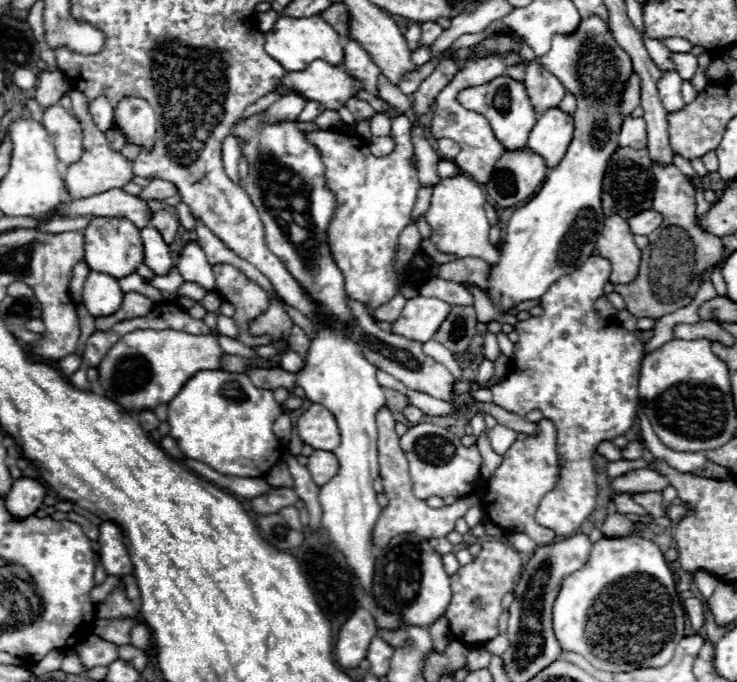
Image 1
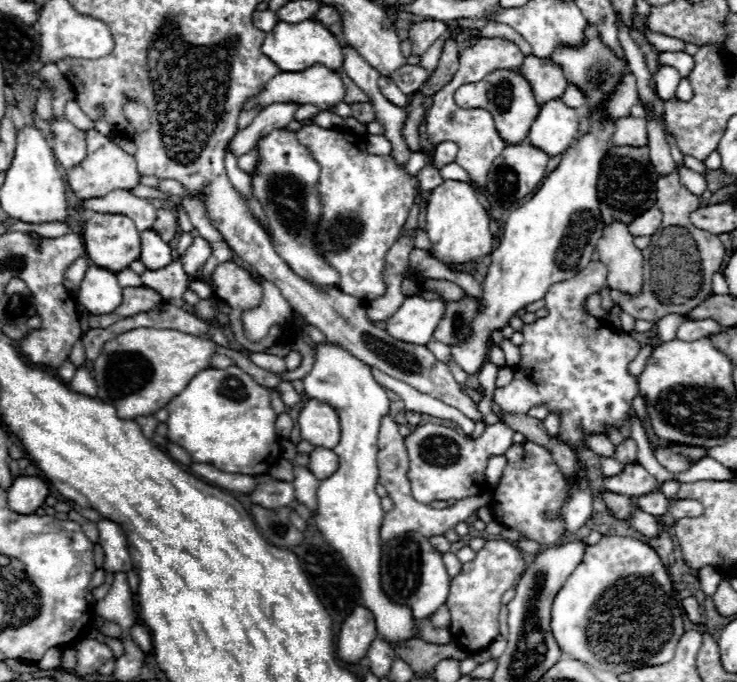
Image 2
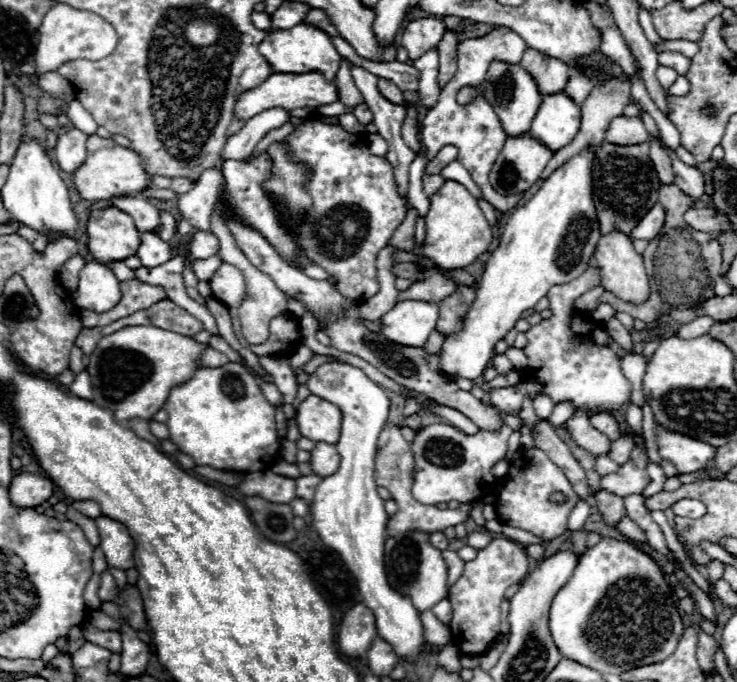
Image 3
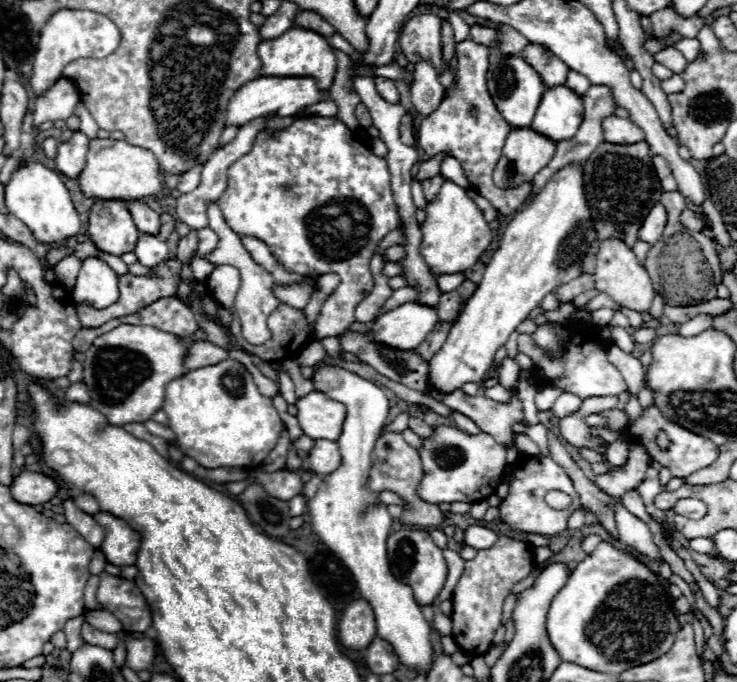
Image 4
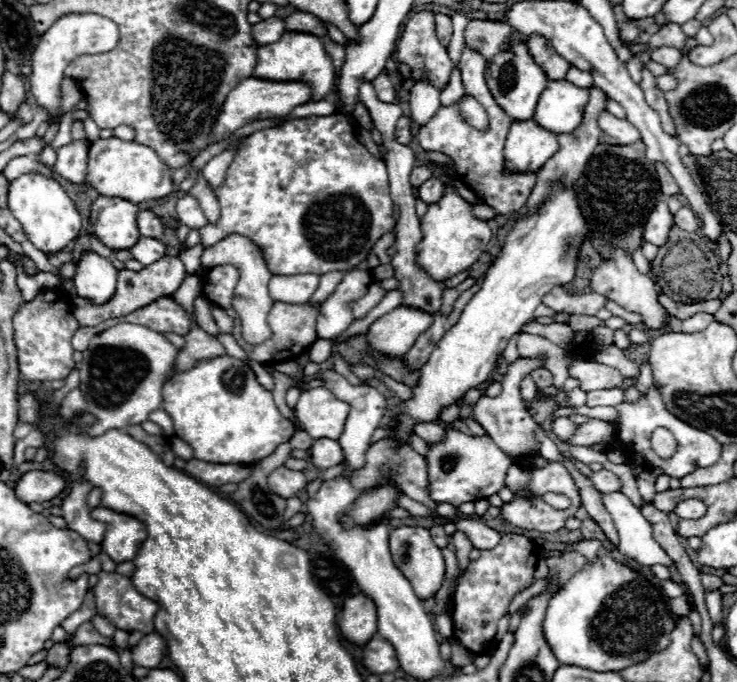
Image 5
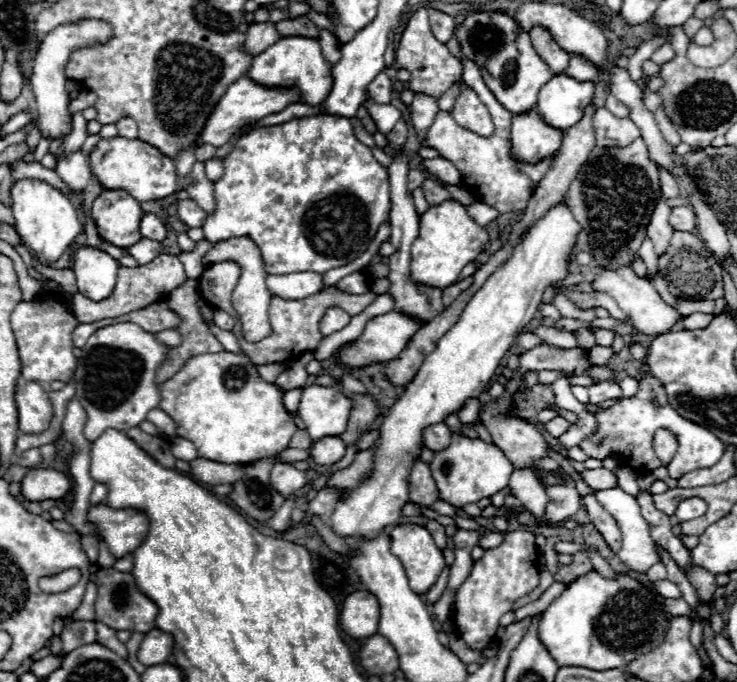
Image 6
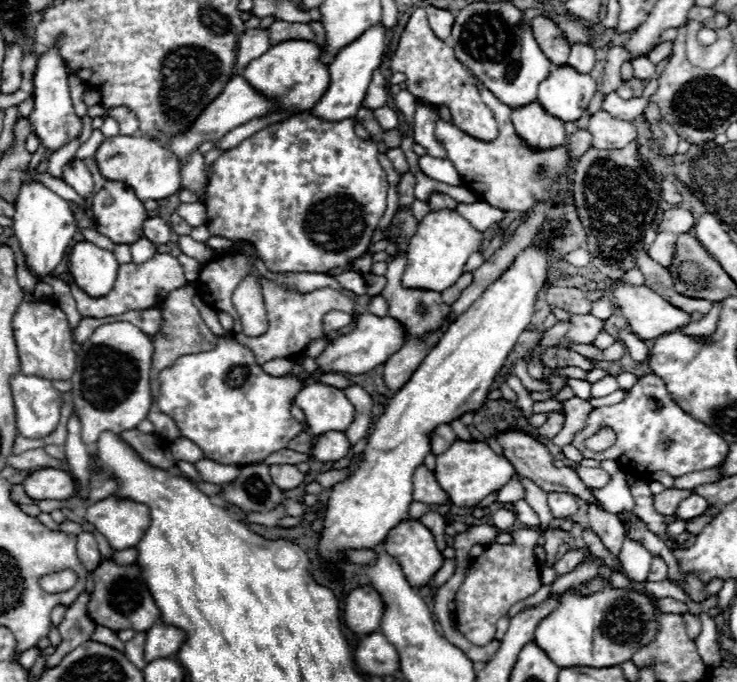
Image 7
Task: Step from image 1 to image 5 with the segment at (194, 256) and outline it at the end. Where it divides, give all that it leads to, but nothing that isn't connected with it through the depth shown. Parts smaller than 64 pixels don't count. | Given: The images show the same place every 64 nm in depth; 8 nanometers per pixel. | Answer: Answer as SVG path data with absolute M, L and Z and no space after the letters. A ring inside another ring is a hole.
M342 114L290 120L284 126L264 128L250 134L246 138L246 146L242 146L242 154L238 154L238 158L234 158L234 162L230 164L226 182L216 192L216 198L220 202L218 226L208 224L198 230L200 244L204 248L214 246L226 234L242 234L264 248L264 258L272 274L292 276L342 270L345 273L342 281L322 303L322 310L316 318L318 338L334 338L342 334L350 326L350 322L354 322L348 306L368 292L368 286L364 286L368 282L368 272L362 272L362 294L344 294L346 272L358 270L356 266L368 258L378 238L394 228L394 204L390 198L386 162L372 156L368 148L354 138L354 130Z

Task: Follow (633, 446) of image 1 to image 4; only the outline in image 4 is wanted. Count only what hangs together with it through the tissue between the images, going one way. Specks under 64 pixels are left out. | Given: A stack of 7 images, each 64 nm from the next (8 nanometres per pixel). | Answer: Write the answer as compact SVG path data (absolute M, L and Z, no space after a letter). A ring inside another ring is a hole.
M618 438L616 442L608 444L608 448L606 448L606 458L608 458L608 462L614 464L614 466L626 464L626 458L628 458L628 446L630 446L630 442L628 442L626 438Z

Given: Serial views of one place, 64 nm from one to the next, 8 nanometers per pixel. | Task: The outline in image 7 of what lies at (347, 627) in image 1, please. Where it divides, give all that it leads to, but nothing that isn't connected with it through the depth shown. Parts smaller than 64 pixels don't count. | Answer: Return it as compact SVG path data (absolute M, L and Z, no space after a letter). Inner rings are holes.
M370 586L366 588L356 588L350 592L344 604L344 624L356 632L356 634L372 634L378 630L380 620L382 620L382 598L372 590Z

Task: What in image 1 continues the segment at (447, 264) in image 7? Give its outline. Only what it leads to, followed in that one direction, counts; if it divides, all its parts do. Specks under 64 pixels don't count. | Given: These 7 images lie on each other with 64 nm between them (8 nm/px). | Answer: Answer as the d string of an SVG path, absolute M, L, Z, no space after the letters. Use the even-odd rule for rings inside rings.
M458 174L452 178L442 178L432 188L432 202L428 212L424 214L426 222L434 230L434 238L430 238L440 252L444 254L456 254L458 258L476 256L486 260L490 266L498 264L498 250L488 242L488 218L484 210L484 194L476 182L472 182L468 176Z

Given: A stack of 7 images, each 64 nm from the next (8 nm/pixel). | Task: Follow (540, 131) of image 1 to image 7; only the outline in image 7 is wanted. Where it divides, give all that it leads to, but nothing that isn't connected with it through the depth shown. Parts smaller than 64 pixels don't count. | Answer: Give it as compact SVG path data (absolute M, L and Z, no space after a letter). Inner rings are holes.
M560 66L560 68L554 68L550 72L550 78L546 78L538 86L538 102L548 114L554 114L564 124L568 124L568 122L576 122L584 114L594 92L596 92L596 82L590 74L578 74L576 70L570 70L570 66Z

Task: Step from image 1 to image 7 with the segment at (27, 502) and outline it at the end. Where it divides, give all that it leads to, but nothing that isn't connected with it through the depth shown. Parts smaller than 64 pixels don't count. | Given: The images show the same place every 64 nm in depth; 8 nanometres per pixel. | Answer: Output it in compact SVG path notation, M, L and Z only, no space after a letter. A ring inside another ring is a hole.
M40 468L24 480L24 492L32 500L68 500L76 492L76 482L64 470Z

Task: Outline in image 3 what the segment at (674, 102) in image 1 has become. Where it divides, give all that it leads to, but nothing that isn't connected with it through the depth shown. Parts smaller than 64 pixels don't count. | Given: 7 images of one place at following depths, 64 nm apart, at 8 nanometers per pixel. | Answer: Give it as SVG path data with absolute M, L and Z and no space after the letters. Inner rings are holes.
M660 66L660 68L656 70L656 78L658 78L664 94L668 94L670 86L672 86L674 80L678 78L678 72L676 72L676 70L670 70L670 68L666 68L666 66Z

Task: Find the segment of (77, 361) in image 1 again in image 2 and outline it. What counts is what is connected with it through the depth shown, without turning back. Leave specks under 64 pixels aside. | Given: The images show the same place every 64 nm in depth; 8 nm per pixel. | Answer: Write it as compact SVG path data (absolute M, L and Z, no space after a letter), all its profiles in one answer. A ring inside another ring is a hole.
M67 359L56 371L57 376L64 382L69 383L73 378L76 367L72 364L72 362Z

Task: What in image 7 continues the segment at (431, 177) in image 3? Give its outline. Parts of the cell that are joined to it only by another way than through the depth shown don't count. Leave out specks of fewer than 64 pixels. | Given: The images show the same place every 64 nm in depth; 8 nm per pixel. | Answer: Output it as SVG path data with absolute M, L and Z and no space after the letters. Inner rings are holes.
M434 192L434 194L430 194L430 198L428 198L428 206L432 208L432 210L442 210L442 208L456 208L456 200L452 200L448 194L440 194L440 192Z

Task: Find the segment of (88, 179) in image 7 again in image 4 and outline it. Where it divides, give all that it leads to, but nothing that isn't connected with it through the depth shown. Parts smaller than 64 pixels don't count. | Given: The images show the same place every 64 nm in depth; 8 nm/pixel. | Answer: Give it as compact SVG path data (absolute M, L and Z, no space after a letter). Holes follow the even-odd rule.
M76 130L70 140L58 146L58 152L54 158L56 168L68 178L78 178L80 170L86 166L86 152L88 152L88 136Z

